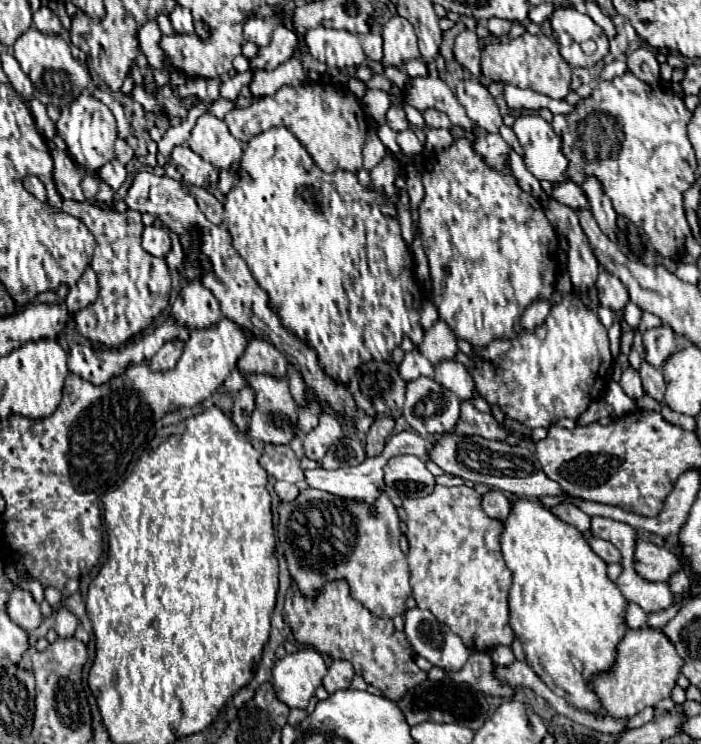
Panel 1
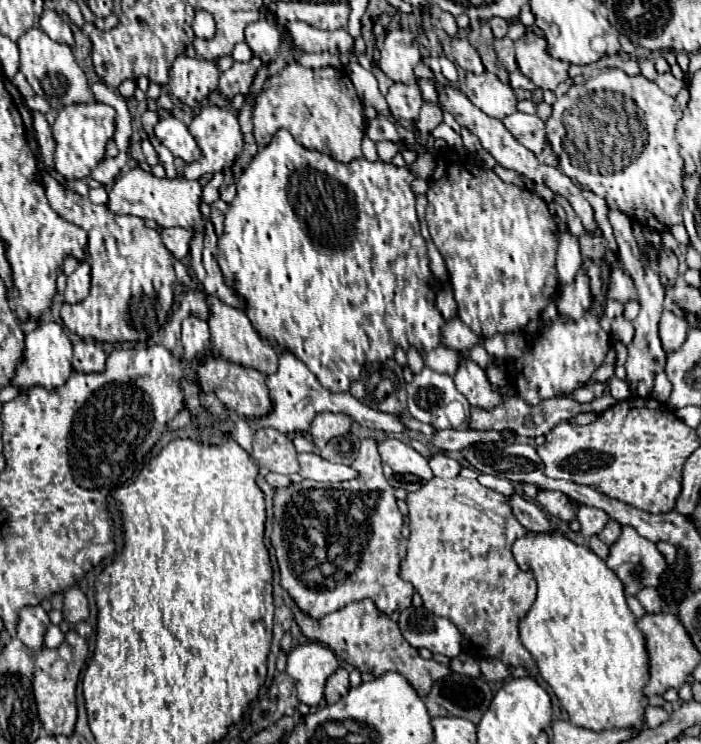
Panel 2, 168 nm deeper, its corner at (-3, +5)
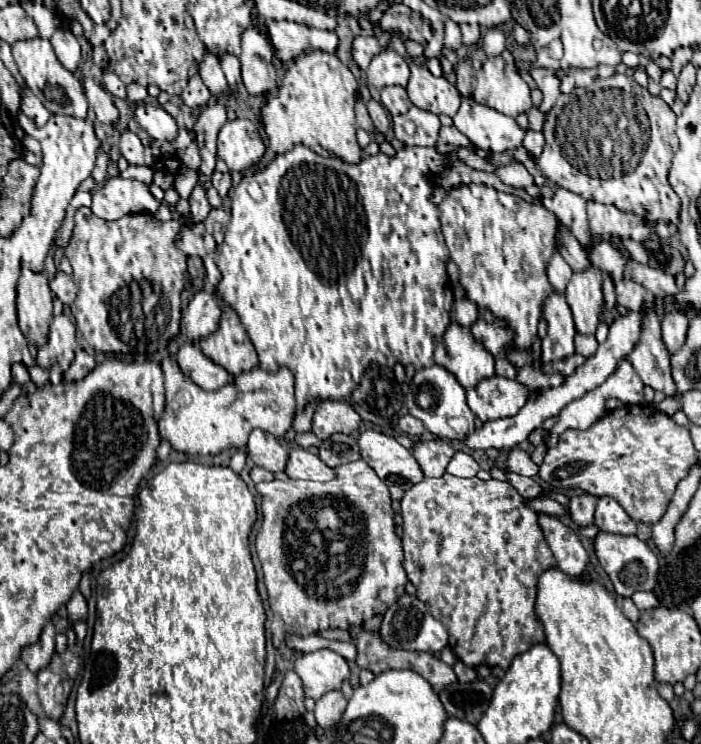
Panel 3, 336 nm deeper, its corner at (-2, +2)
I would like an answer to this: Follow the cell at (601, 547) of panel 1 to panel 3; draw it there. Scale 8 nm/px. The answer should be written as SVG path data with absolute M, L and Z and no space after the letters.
M598 498L598 506L596 506L596 526L600 528L600 532L608 532L608 534L634 534L636 532L636 522L622 510L622 506L612 500L612 498Z

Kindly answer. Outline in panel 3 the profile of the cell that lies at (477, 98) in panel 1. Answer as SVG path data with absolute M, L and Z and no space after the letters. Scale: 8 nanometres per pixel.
M502 56L490 58L482 66L480 74L476 76L472 98L478 104L494 108L512 118L532 108L528 84L512 66L502 60Z

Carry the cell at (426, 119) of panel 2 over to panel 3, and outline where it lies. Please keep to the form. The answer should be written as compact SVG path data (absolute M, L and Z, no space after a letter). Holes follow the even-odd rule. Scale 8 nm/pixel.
M412 106L406 114L392 118L394 120L394 134L406 146L434 146L438 140L440 120L436 114L420 110ZM406 124L414 124L414 132L406 130Z

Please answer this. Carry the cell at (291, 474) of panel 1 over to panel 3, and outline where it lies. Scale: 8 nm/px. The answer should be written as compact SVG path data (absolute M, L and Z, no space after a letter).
M254 430L246 444L248 456L256 466L262 466L270 472L284 472L288 464L288 448L272 434L264 430Z

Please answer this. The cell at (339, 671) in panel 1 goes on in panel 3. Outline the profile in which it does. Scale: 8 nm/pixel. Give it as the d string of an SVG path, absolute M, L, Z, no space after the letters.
M330 690L326 692L320 700L316 700L314 716L320 728L328 728L340 722L342 714L346 710L346 698L340 690Z

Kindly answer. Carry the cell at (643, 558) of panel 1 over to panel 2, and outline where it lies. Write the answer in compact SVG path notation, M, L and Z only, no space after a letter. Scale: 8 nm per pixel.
M623 527L621 537L609 547L609 557L605 559L605 565L619 577L627 595L637 595L643 587L657 587L659 577L667 567L655 543L641 537L633 527Z

